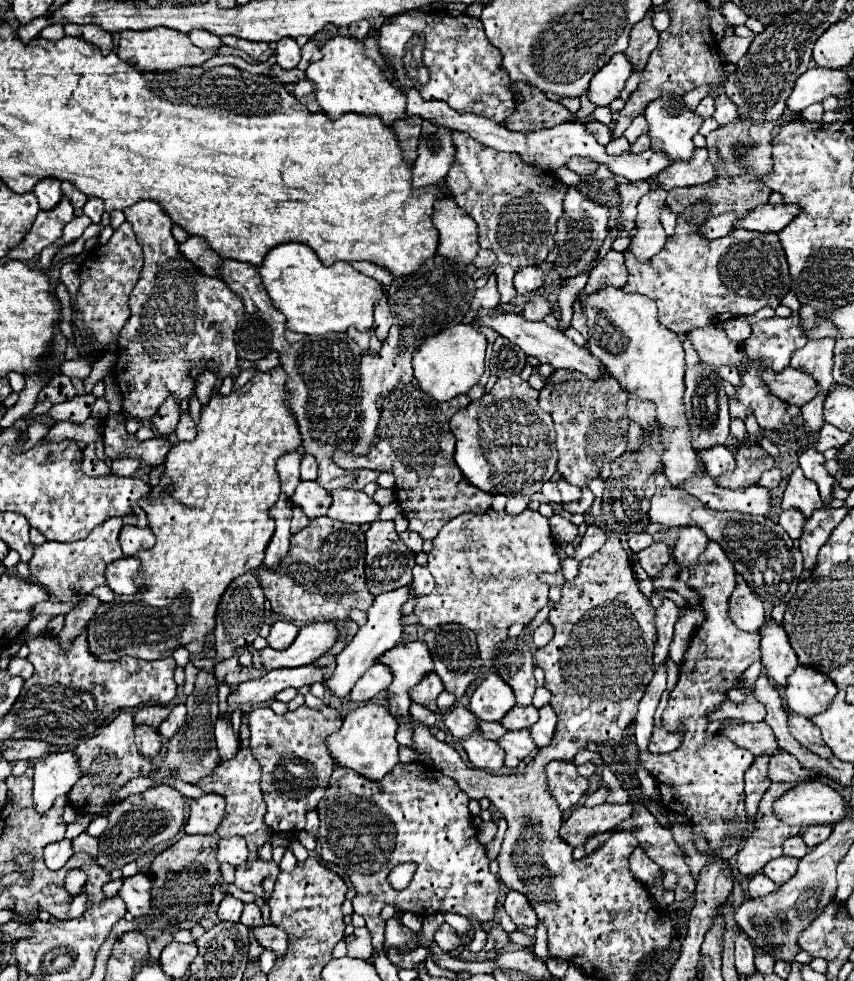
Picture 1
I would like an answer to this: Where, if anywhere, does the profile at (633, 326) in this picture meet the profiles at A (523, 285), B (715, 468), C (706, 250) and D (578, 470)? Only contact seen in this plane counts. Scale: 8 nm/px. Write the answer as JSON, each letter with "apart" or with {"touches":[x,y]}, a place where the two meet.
{"A":"apart","B":{"touches":[702,462]},"C":{"touches":[657,310]},"D":{"touches":[619,384]}}

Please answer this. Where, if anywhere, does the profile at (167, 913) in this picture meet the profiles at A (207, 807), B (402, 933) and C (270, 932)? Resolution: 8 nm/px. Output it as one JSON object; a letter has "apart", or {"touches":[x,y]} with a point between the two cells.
{"A":{"touches":[201,834]},"B":"apart","C":"apart"}

